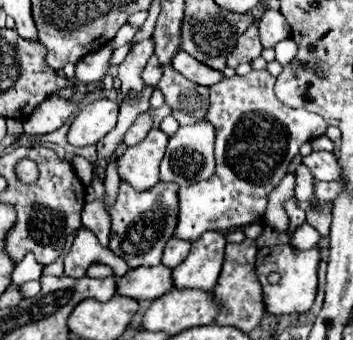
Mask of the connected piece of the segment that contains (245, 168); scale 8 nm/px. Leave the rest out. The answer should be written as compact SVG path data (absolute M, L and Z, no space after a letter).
M262 69L262 71L250 71L246 77L234 75L230 79L222 79L216 85L210 85L208 89L210 105L206 111L206 119L216 129L216 147L214 147L216 169L210 179L178 189L180 209L178 209L178 225L174 233L176 239L196 241L204 231L242 229L250 223L262 221L266 209L266 197L286 175L288 163L298 153L300 145L312 141L314 137L320 137L326 131L326 121L320 115L282 105L274 95L274 81L276 79L266 69Z

